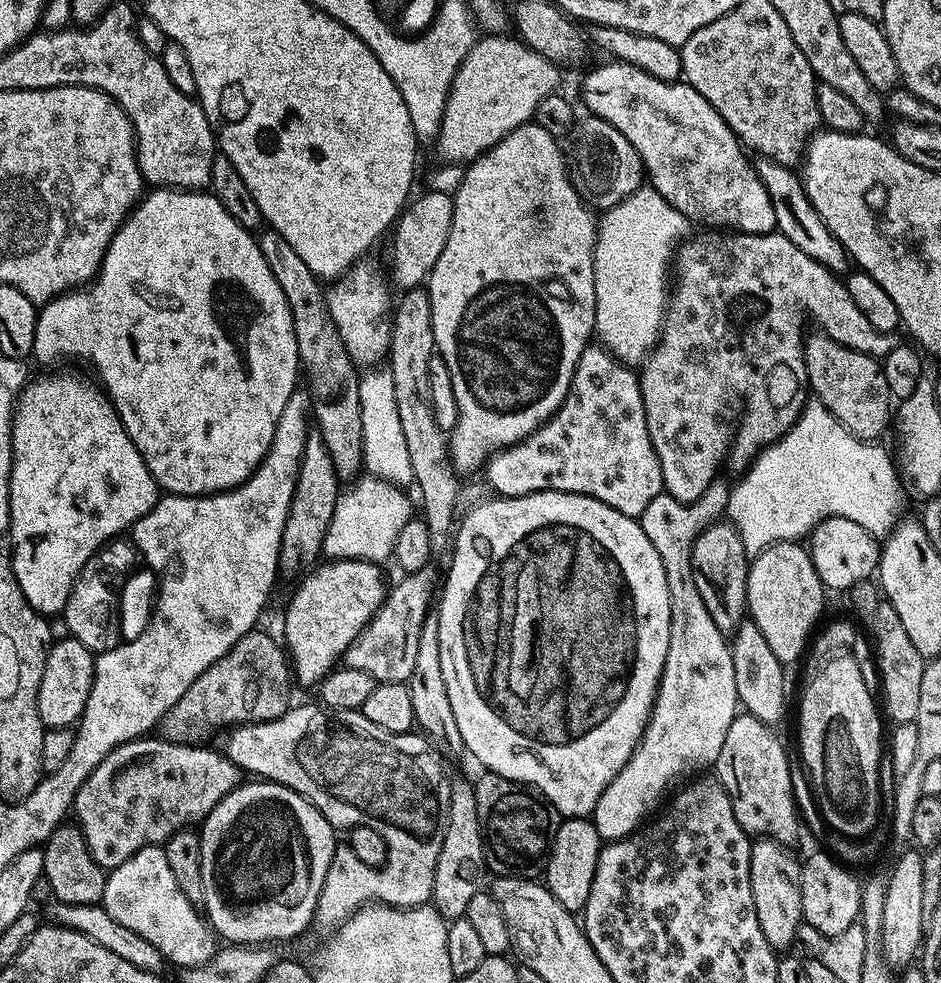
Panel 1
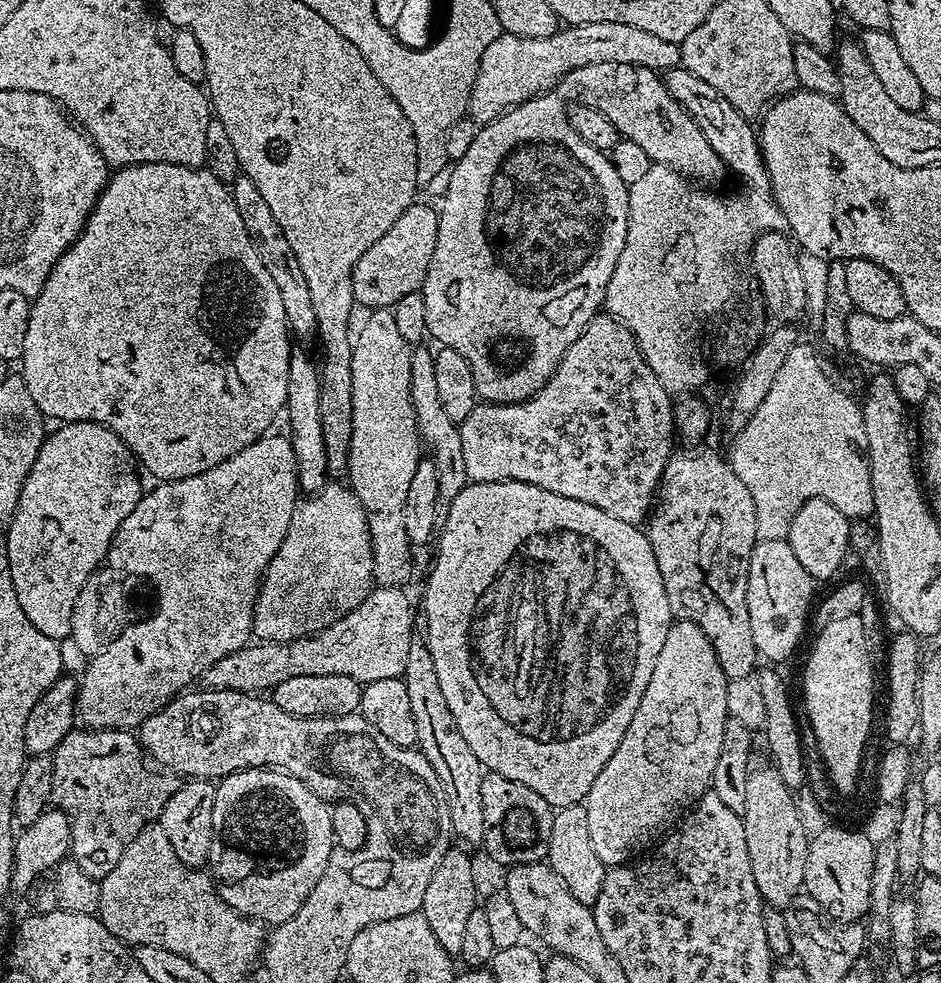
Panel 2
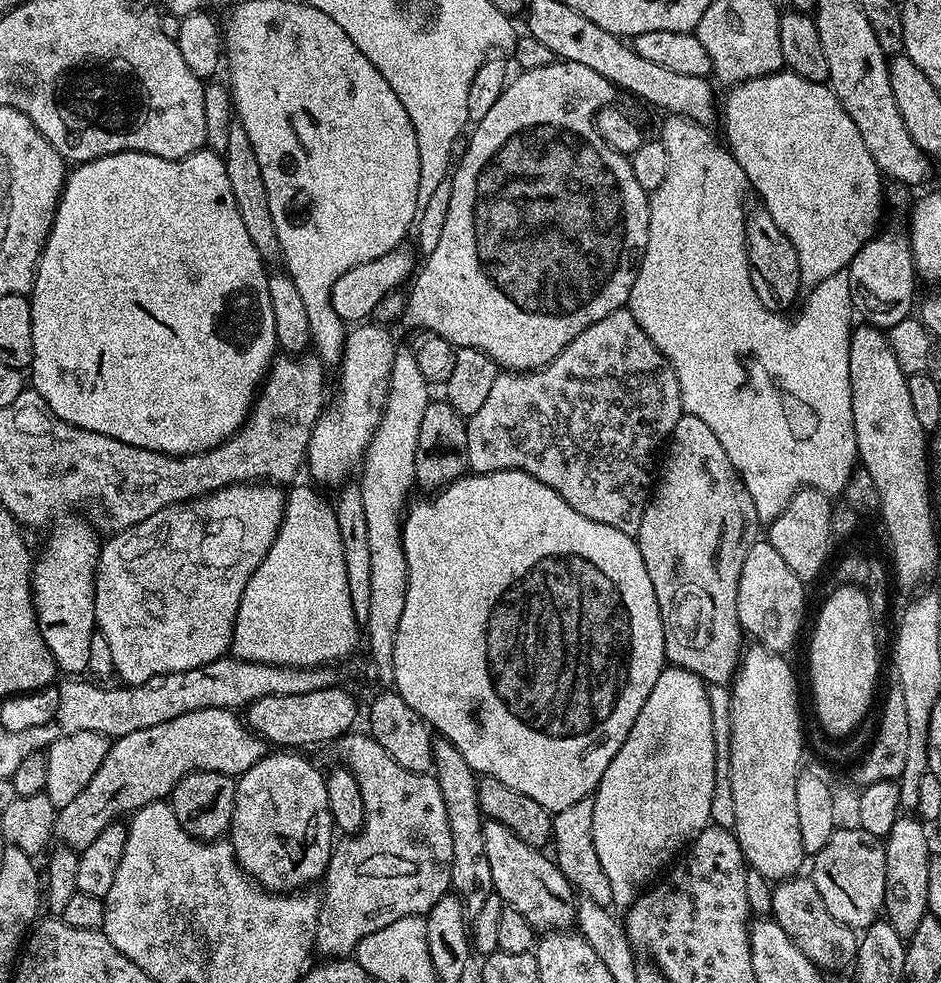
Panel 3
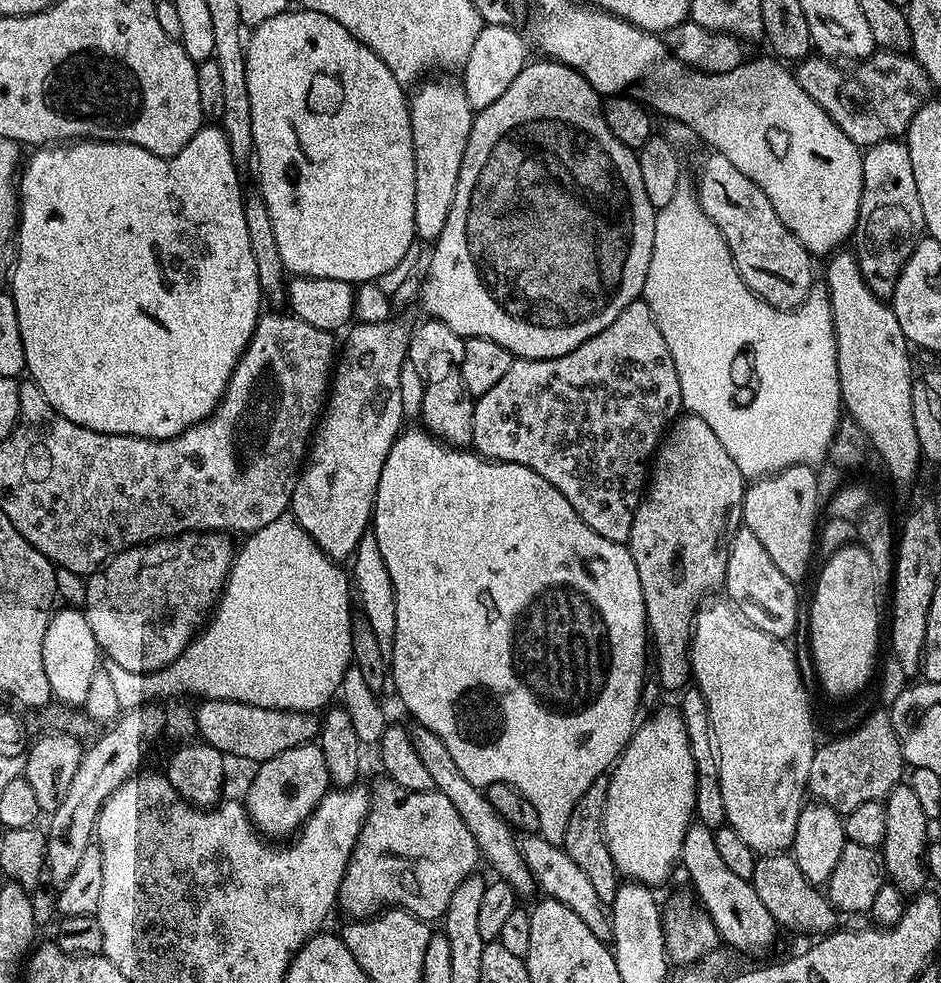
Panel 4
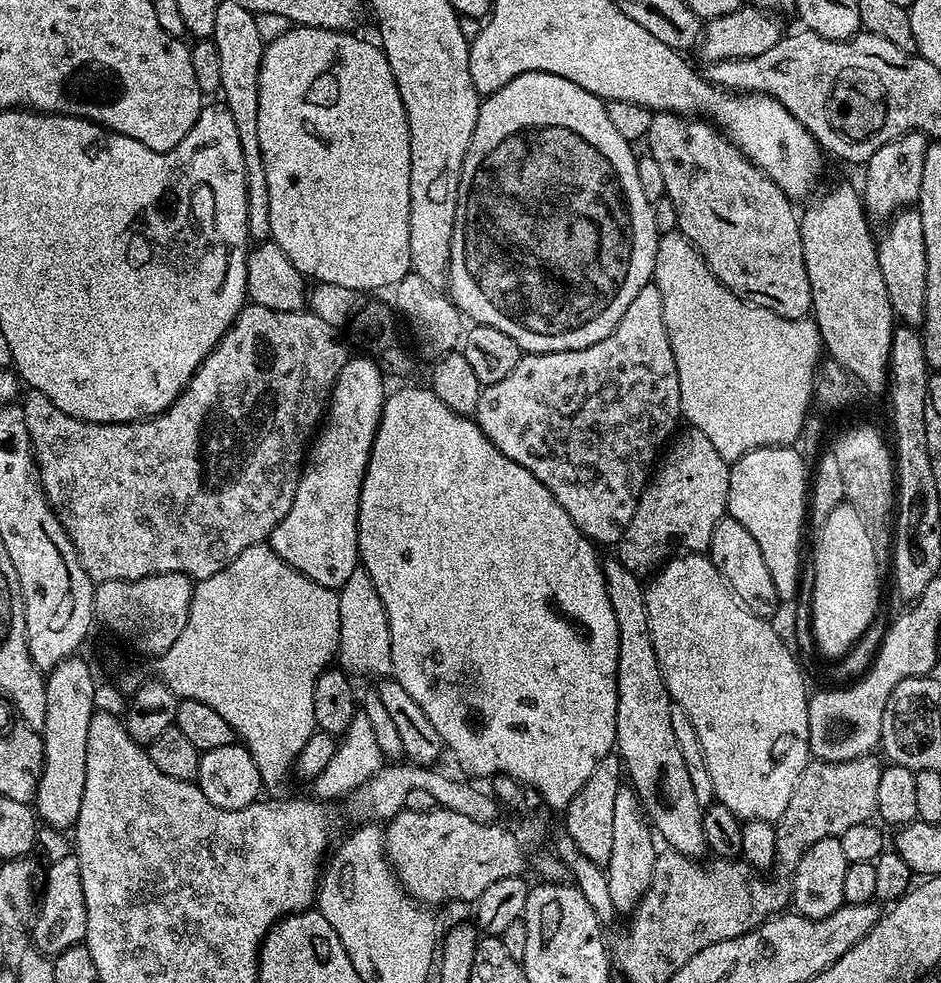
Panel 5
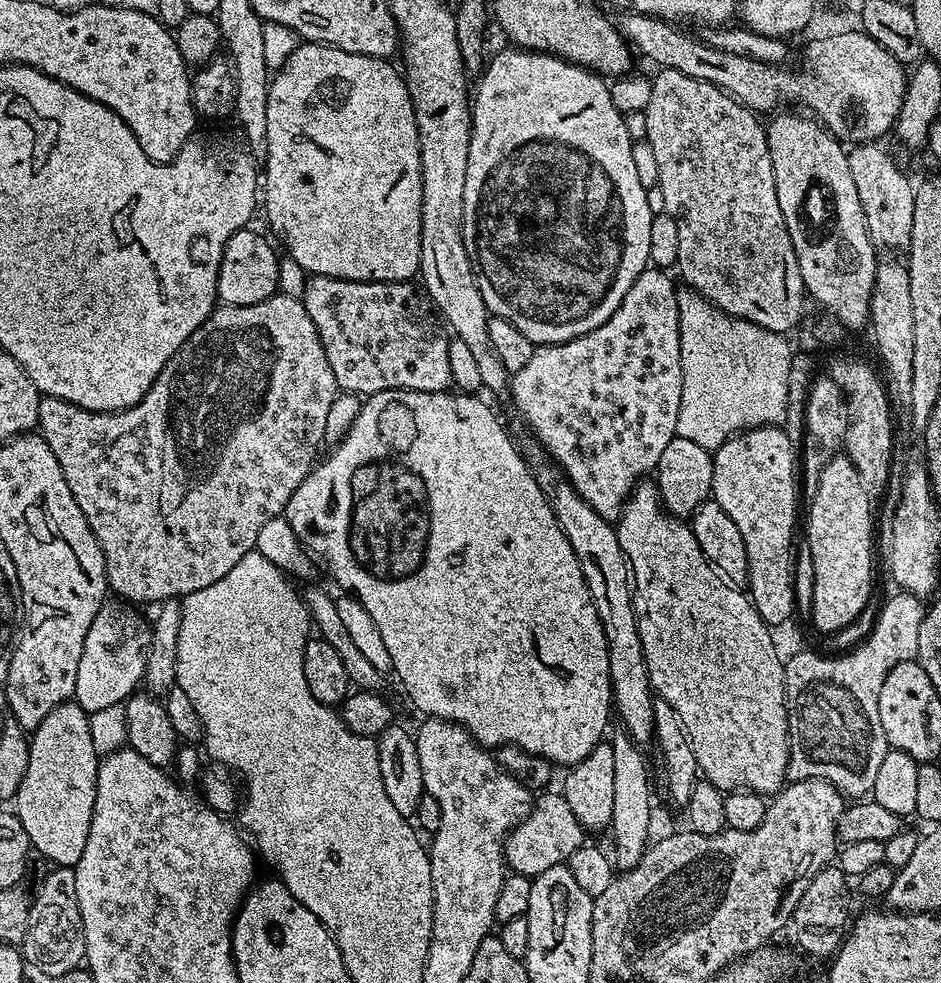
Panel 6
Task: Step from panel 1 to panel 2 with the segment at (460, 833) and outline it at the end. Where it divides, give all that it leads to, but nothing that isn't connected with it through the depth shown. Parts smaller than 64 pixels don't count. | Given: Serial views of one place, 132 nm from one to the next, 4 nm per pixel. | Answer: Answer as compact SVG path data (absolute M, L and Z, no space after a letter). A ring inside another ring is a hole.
M459 847L449 848L448 853L442 858L438 870L434 870L434 878L430 880L430 886L426 888L426 898L420 907L426 922L430 922L430 930L434 930L434 938L438 938L438 942L442 942L442 950L446 950L448 955L453 958L459 957L470 914L474 914L474 910L478 906L478 900L476 900L476 872L472 869L471 858L463 852L465 849Z

